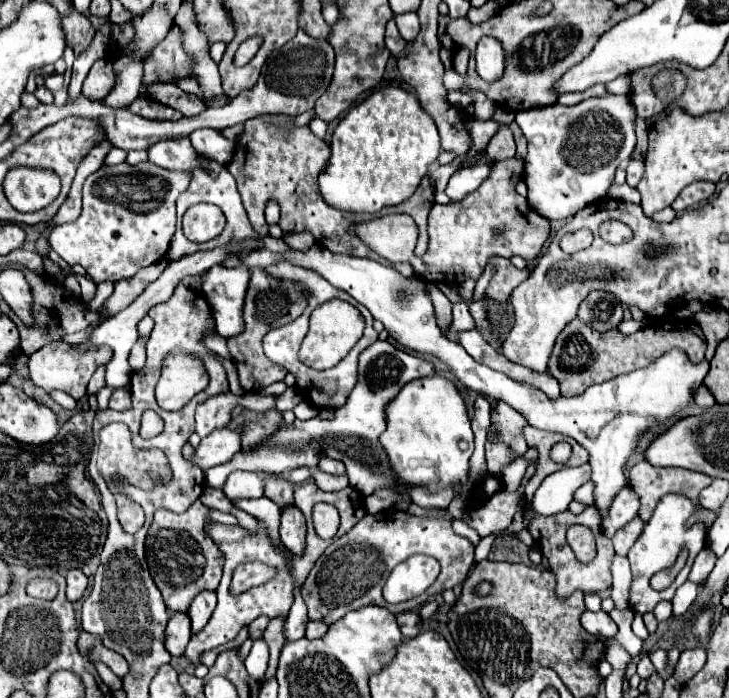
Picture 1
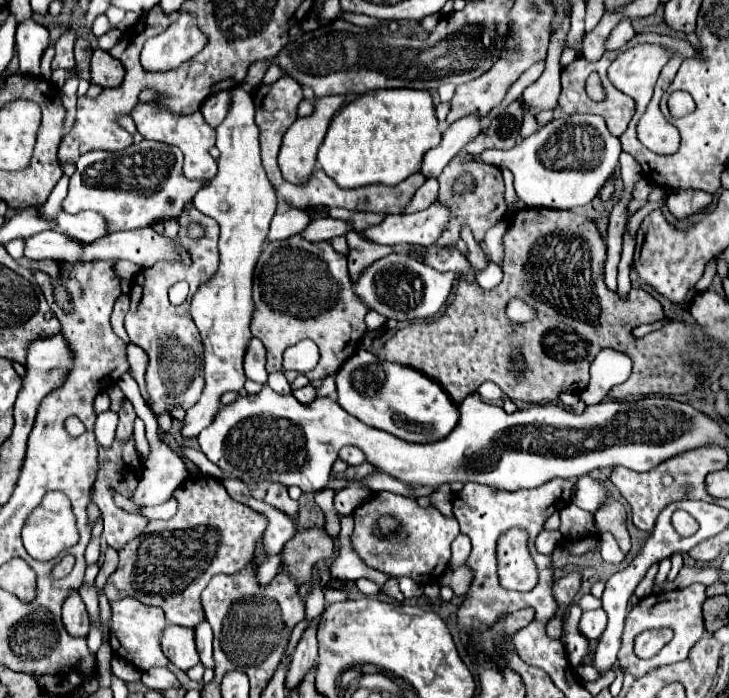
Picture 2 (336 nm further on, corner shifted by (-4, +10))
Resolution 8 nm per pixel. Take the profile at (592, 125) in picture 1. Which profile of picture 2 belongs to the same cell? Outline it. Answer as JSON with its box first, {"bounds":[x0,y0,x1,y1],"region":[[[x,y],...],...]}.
{"bounds":[469,113,621,211],"region":[[[575,113],[549,121],[509,151],[487,149],[479,155],[469,155],[469,159],[507,167],[515,175],[515,191],[527,207],[561,211],[591,203],[619,165],[621,151],[619,139],[609,133],[603,117]]]}

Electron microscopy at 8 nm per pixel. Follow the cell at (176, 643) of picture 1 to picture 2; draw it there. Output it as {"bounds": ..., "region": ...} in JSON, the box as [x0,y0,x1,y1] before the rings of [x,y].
{"bounds":[161,625,199,671],"region":[[[179,625],[165,627],[165,631],[161,635],[161,647],[163,647],[165,657],[183,671],[187,671],[199,663],[199,655],[195,651],[193,629],[179,627]]]}

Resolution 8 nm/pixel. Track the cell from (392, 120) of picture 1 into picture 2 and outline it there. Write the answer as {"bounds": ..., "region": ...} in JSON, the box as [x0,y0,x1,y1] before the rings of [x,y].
{"bounds":[317,89,441,189],"region":[[[379,89],[379,93],[363,93],[349,105],[345,105],[331,121],[325,141],[319,147],[317,163],[319,167],[337,181],[343,189],[355,189],[363,185],[397,185],[405,181],[411,173],[417,173],[423,165],[423,157],[429,149],[437,147],[441,141],[441,131],[435,117],[433,99],[427,91],[419,89]]]}

